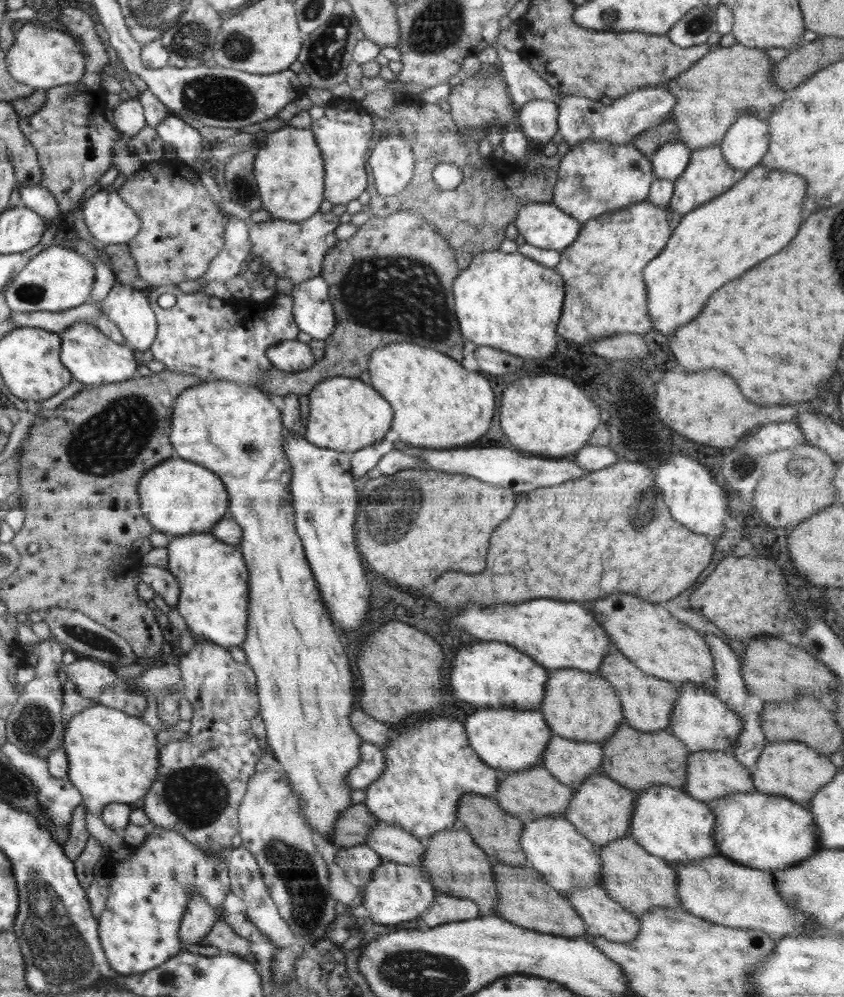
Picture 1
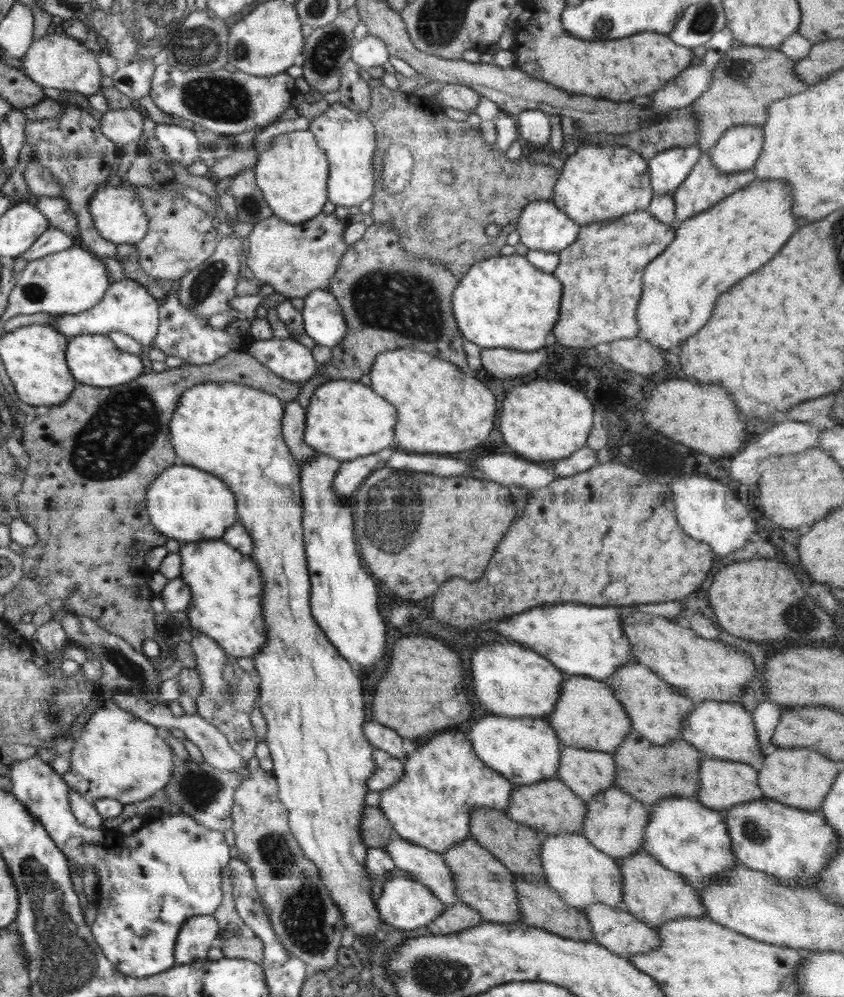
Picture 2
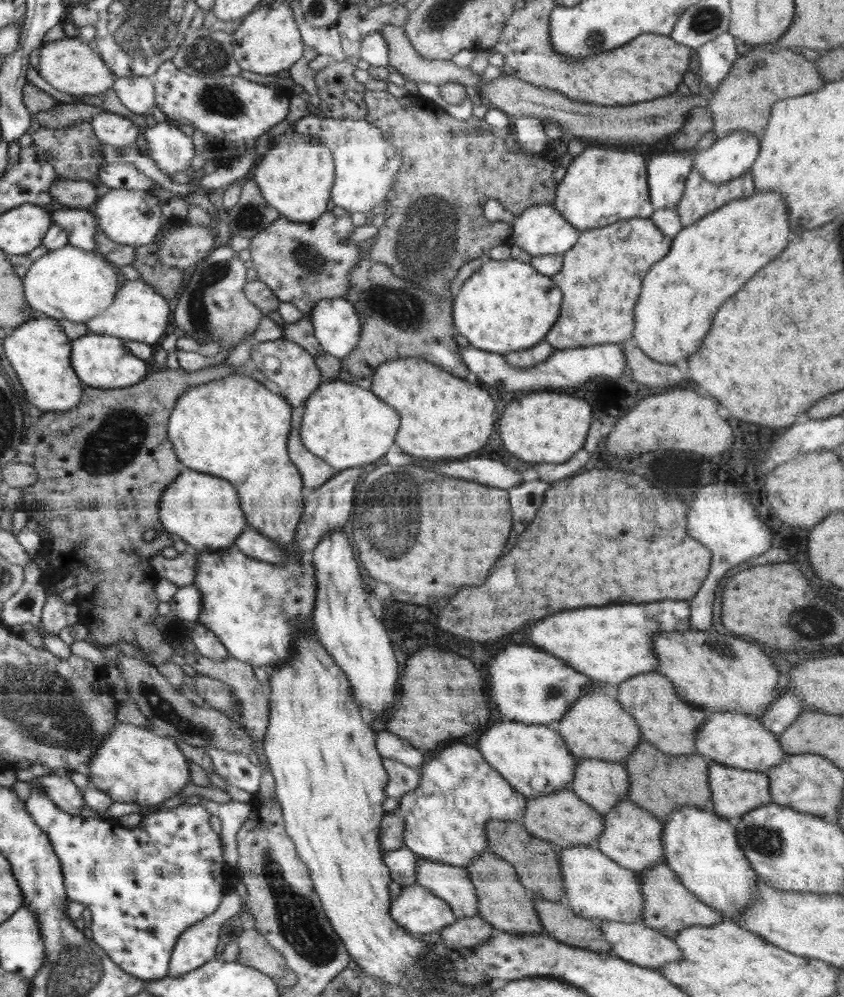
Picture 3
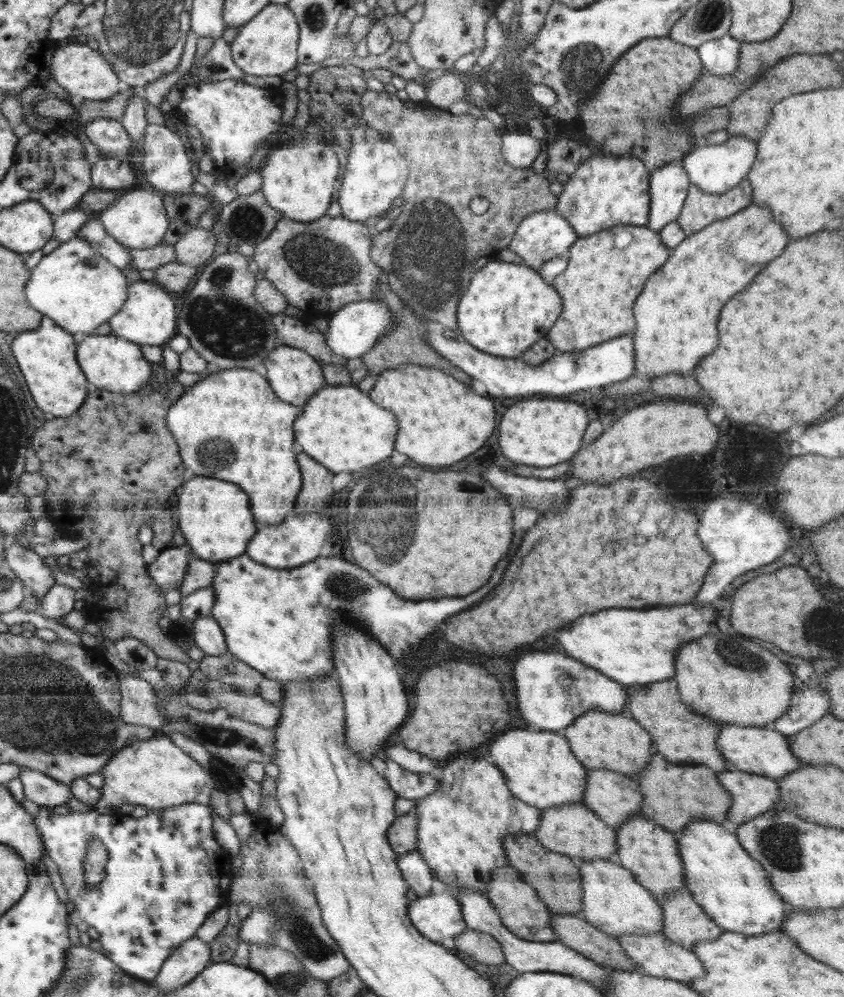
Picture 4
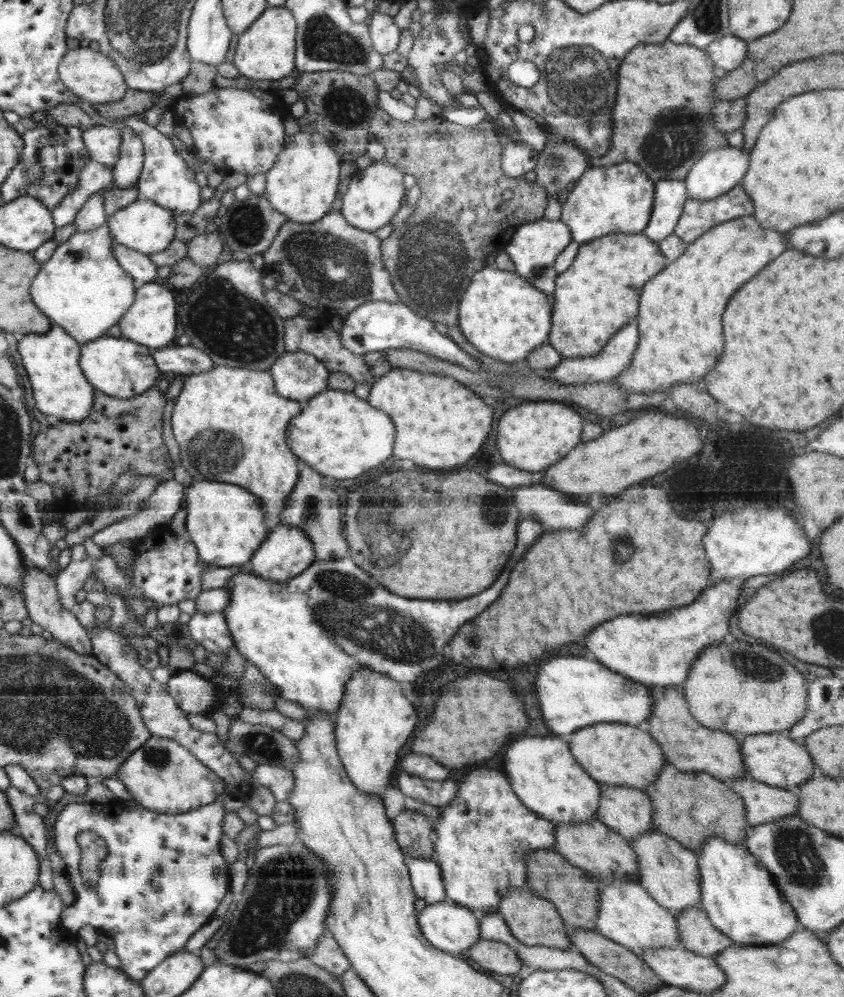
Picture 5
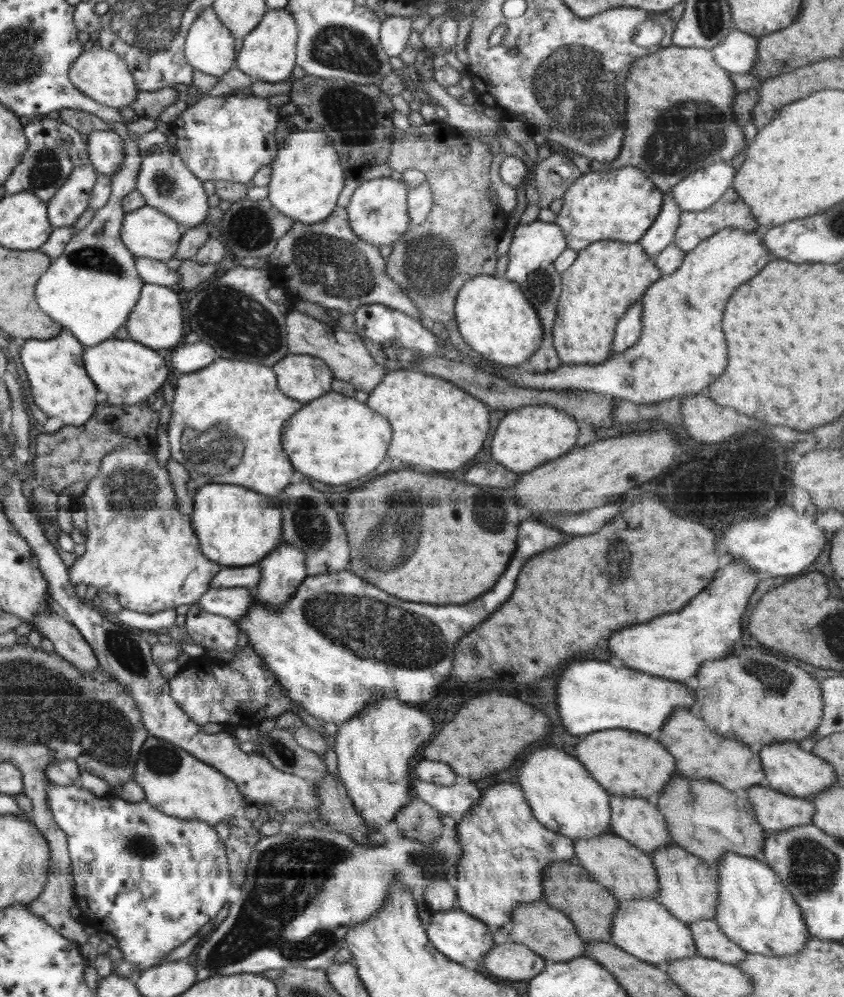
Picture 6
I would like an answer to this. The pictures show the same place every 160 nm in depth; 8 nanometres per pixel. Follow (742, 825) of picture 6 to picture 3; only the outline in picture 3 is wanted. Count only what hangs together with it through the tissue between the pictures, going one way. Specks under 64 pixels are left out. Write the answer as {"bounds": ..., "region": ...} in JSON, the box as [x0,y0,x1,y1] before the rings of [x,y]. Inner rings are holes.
{"bounds":[622,740,710,825],"region":[[[642,740],[622,762],[629,776],[627,799],[651,812],[664,825],[670,814],[683,806],[704,809],[710,800],[708,758],[695,754],[668,755]]]}

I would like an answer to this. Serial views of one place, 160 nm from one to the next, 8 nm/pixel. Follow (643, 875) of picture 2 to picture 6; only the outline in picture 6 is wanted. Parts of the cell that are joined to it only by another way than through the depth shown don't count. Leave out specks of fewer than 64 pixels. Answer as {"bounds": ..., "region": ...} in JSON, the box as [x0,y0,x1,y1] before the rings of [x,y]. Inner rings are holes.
{"bounds":[688,919,747,965],"region":[[[714,919],[691,922],[688,928],[691,930],[698,955],[733,965],[746,958],[747,952],[730,940]]]}

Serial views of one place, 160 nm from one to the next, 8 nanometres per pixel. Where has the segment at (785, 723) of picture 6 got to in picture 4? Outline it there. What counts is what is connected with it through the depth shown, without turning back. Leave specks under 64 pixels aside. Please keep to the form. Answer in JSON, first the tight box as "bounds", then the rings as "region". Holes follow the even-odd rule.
{"bounds":[673,634,794,727],"region":[[[708,634],[708,636],[702,636],[696,640],[696,642],[689,642],[688,644],[683,644],[679,650],[678,655],[676,655],[675,662],[675,675],[673,679],[677,682],[677,687],[681,696],[681,699],[686,704],[686,707],[702,717],[706,717],[711,721],[716,722],[719,725],[724,724],[740,724],[742,726],[760,726],[760,727],[772,727],[772,724],[775,720],[779,719],[779,716],[782,716],[790,706],[790,696],[792,696],[792,680],[794,676],[790,674],[790,670],[786,668],[784,662],[780,662],[774,654],[770,654],[766,648],[750,642],[750,640],[744,640],[740,636],[732,636],[732,654],[730,654],[730,634]]]}

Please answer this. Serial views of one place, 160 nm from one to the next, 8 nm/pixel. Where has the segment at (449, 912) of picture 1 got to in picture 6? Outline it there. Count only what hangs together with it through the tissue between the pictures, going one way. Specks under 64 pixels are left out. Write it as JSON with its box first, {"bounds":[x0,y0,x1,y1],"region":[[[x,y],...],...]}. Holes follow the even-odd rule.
{"bounds":[484,942,549,981],"region":[[[506,942],[487,952],[484,966],[499,981],[526,981],[542,972],[549,963],[526,945]]]}

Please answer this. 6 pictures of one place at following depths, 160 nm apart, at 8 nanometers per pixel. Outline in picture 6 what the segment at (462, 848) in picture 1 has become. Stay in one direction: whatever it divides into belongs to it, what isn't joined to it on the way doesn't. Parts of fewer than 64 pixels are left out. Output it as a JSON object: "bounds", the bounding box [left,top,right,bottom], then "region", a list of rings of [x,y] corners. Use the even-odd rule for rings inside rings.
{"bounds":[508,900,586,963],"region":[[[544,900],[521,902],[514,909],[510,924],[511,932],[508,941],[526,945],[530,950],[543,956],[549,963],[566,962],[586,954],[585,942],[578,936],[569,916]]]}

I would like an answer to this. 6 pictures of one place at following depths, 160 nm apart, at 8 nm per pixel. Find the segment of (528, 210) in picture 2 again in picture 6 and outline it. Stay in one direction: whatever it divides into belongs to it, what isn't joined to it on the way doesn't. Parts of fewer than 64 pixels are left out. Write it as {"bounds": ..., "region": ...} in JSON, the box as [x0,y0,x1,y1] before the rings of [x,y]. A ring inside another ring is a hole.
{"bounds":[504,220,567,344],"region":[[[536,220],[527,224],[518,223],[513,231],[513,238],[507,252],[509,263],[504,278],[518,283],[526,300],[536,310],[542,322],[544,341],[552,344],[552,327],[556,318],[559,296],[561,293],[561,273],[556,269],[554,261],[561,252],[566,250],[567,244],[562,229],[554,222]]]}

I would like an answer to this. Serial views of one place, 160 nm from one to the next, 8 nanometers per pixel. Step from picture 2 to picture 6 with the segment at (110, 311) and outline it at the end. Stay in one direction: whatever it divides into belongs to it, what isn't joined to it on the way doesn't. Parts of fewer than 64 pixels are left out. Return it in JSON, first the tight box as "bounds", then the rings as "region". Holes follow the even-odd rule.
{"bounds":[126,283,184,348],"region":[[[145,283],[144,290],[138,299],[133,312],[129,317],[126,328],[132,340],[138,341],[140,344],[150,348],[172,348],[182,344],[182,336],[184,336],[184,326],[182,324],[182,306],[178,295],[170,289],[159,284]]]}

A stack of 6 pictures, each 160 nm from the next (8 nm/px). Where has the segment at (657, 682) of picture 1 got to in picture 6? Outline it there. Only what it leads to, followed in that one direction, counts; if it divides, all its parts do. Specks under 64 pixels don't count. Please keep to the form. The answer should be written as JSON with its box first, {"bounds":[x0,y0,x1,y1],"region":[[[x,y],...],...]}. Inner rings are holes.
{"bounds":[660,708,765,790],"region":[[[677,708],[663,724],[660,742],[676,758],[676,768],[692,780],[712,779],[726,790],[750,788],[762,784],[765,786],[765,774],[762,770],[758,752],[732,739],[726,739],[706,728],[702,718],[690,713],[690,709]]]}

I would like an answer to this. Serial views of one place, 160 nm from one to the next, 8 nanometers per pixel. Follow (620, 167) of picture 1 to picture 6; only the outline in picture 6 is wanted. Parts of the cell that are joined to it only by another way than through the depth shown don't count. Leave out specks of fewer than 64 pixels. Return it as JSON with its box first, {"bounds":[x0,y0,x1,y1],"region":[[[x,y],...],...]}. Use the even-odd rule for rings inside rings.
{"bounds":[555,166,664,251],"region":[[[625,166],[607,172],[588,172],[581,174],[564,193],[562,208],[557,213],[555,223],[562,229],[566,244],[572,250],[581,251],[598,240],[617,240],[620,242],[639,242],[642,235],[652,226],[662,208],[664,192],[640,168]]]}

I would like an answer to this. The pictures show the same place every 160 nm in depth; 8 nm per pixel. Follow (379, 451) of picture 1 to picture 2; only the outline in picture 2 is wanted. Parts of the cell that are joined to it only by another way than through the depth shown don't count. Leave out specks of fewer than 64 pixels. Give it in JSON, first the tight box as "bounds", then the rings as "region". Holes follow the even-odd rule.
{"bounds":[333,452,380,502],"region":[[[378,452],[342,463],[333,480],[333,491],[351,502],[353,493],[363,480],[366,480],[366,476],[370,476],[378,468],[378,464],[380,464]]]}

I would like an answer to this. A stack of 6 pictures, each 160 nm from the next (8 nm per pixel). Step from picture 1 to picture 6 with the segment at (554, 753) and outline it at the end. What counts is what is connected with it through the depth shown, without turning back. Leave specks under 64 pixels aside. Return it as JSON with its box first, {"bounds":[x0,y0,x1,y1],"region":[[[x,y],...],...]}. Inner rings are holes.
{"bounds":[610,794,674,855],"region":[[[610,794],[611,832],[652,855],[655,850],[674,844],[664,815],[655,801]]]}

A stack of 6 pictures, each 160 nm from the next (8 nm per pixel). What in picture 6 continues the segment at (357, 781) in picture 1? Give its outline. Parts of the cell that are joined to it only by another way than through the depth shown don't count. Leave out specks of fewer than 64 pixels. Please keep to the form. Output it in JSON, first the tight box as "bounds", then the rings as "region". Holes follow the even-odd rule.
{"bounds":[411,777,482,821],"region":[[[415,777],[411,784],[413,799],[430,804],[441,815],[451,816],[456,821],[466,816],[482,797],[481,790],[470,780],[459,780],[446,786],[424,782]]]}

